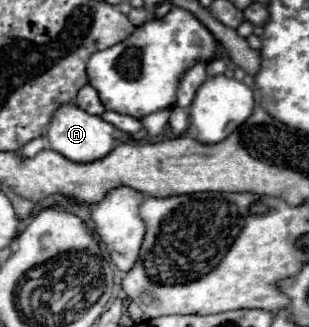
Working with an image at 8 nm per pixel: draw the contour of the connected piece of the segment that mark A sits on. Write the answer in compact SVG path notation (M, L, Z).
M76 104L58 106L50 118L47 131L46 136L50 140L52 149L44 150L56 150L62 156L70 158L72 162L94 162L98 158L104 158L112 150L112 142L114 142L114 138L112 138L114 126L110 126L110 122L102 120L100 116L92 116L92 114L84 112Z

